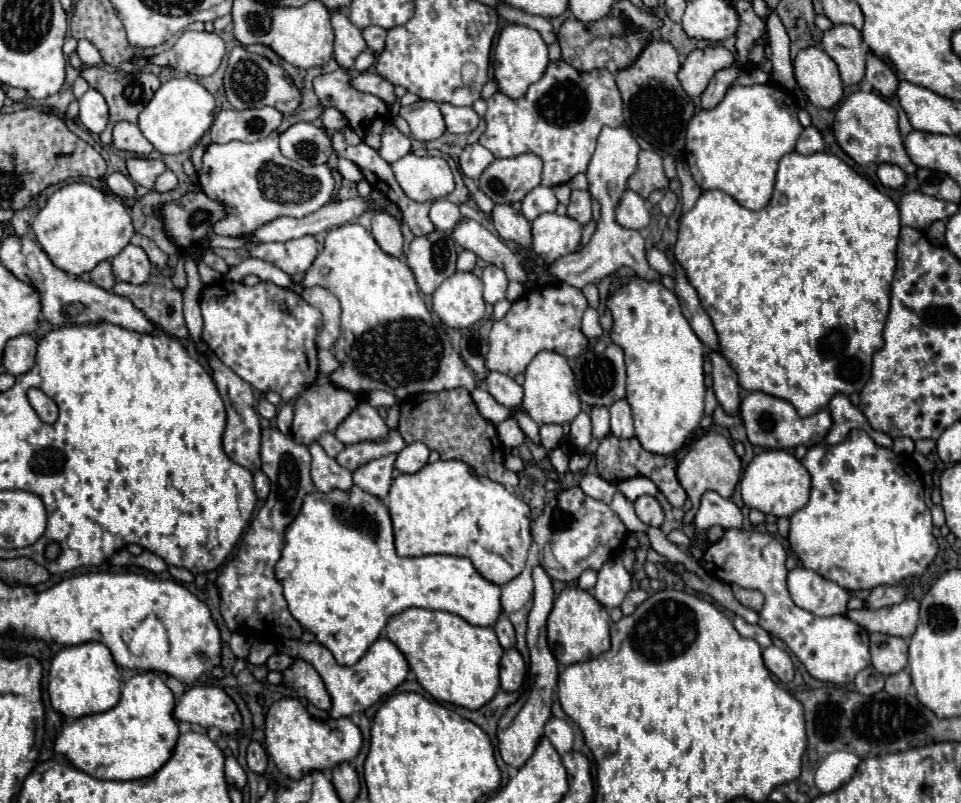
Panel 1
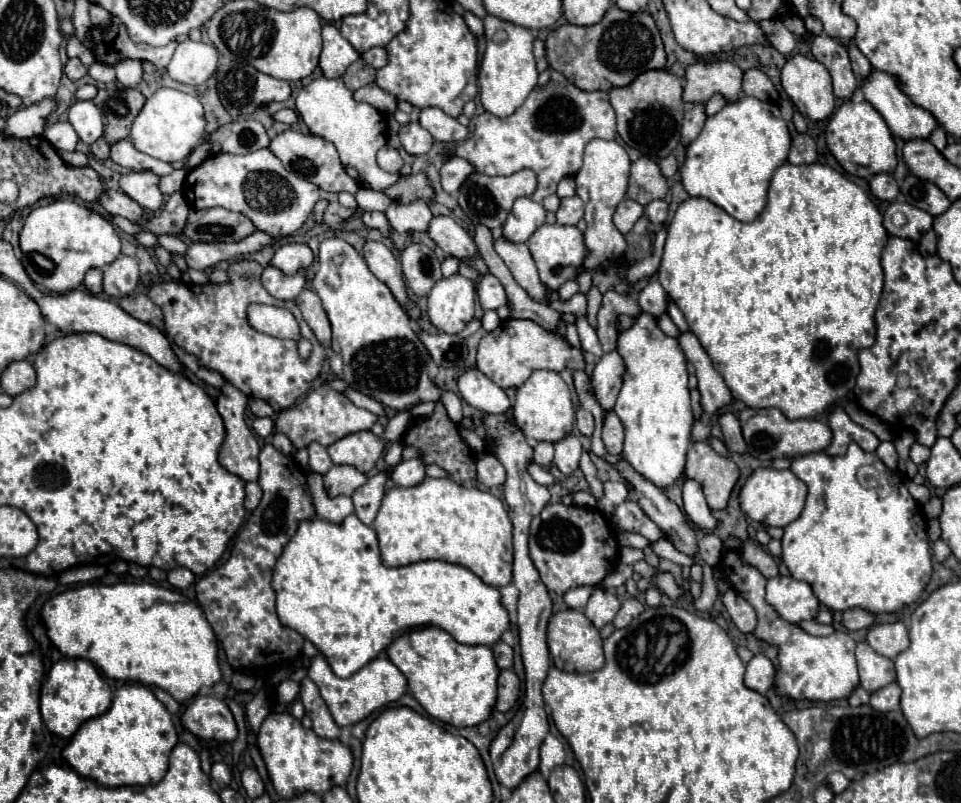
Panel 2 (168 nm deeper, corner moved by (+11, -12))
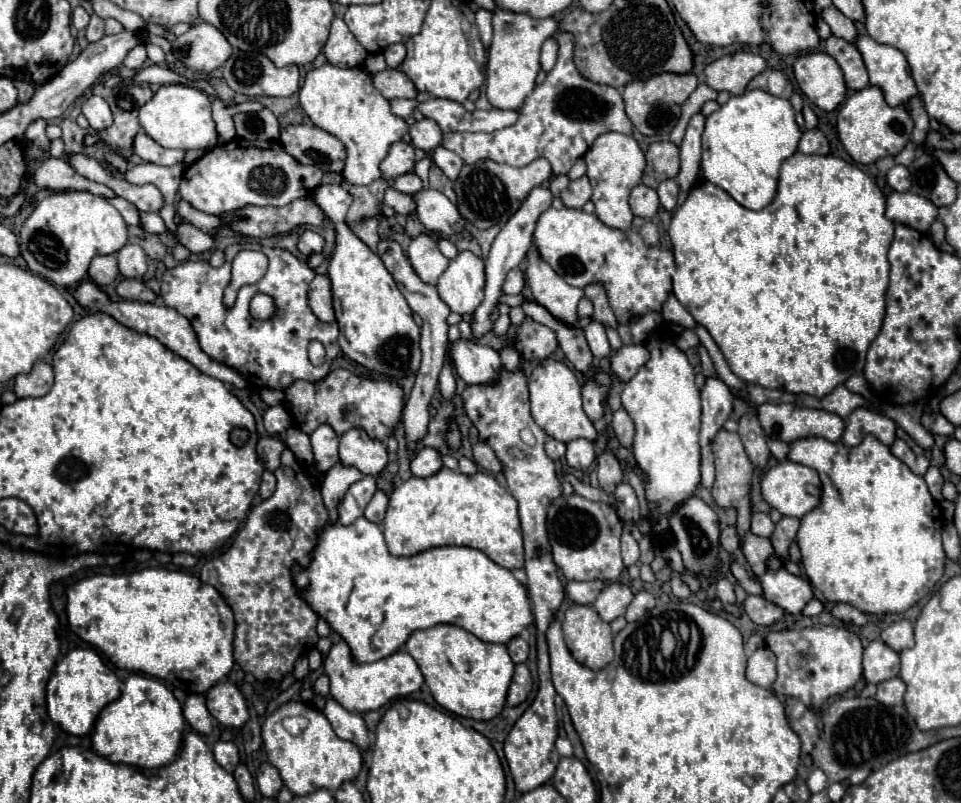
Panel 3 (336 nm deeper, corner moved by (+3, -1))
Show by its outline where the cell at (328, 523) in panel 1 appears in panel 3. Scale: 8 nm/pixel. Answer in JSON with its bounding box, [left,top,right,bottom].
[292,516,534,664]

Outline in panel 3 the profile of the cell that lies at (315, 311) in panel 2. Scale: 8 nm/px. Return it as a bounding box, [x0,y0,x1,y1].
[308,274,334,322]

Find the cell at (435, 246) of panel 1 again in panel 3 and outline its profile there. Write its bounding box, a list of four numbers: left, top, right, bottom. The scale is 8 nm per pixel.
[408,234,448,284]

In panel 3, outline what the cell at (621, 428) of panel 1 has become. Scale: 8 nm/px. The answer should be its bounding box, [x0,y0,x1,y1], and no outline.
[612,408,634,448]

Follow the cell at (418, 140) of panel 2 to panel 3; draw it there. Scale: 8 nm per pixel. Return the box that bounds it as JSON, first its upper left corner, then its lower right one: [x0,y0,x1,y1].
[410,118,442,152]

